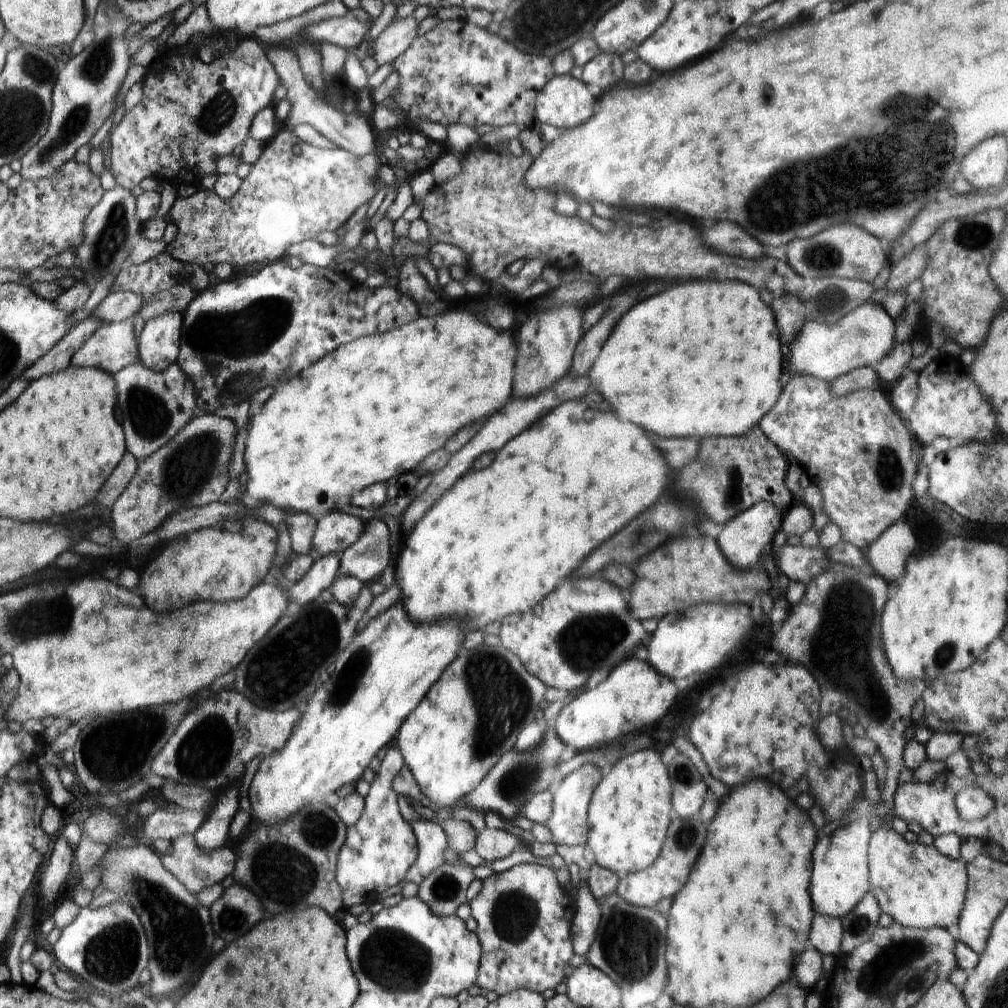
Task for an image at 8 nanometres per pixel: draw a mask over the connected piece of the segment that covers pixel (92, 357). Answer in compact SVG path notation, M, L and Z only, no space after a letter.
M132 320L117 321L108 323L96 330L74 354L71 366L91 367L105 371L107 374L114 374L123 368L131 365L141 364L140 352L138 352L138 343L134 336Z

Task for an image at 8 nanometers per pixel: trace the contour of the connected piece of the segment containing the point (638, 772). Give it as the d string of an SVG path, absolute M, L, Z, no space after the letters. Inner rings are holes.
M640 750L616 762L594 789L589 803L587 843L594 853L595 864L614 872L619 880L652 866L660 855L674 814L671 800L668 770L656 750Z

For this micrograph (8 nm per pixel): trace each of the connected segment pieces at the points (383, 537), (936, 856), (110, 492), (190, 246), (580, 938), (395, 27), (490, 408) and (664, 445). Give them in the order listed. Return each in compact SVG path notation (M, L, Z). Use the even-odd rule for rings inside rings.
M380 519L367 520L358 542L340 554L341 573L370 582L390 564L389 529Z
M892 813L882 817L880 828L869 839L867 854L869 865L869 890L876 898L881 913L889 914L897 924L904 927L926 929L941 927L954 931L959 922L967 894L967 867L962 859L952 859L940 854L932 846L924 846L917 841L908 843L889 825Z
M126 453L125 458L122 458L120 465L113 471L113 475L105 483L94 502L111 509L133 479L138 464L139 462L132 454Z
M287 129L278 131L273 140L272 143L263 145L262 155L252 166L250 174L241 180L241 186L236 192L236 195L232 196L232 198L227 200L220 199L213 189L208 190L203 186L199 186L197 192L194 192L192 196L188 196L187 199L181 198L180 196L176 198L168 218L178 228L178 233L176 239L166 246L165 253L184 264L194 264L200 267L206 263L216 265L221 262L229 263L230 265L235 264L236 266L246 266L246 264L268 264L268 262L278 260L278 258L284 254L284 250L292 246L292 244L297 244L307 239L316 240L315 236L319 232L337 232L340 228L345 226L348 219L360 206L370 202L370 200L374 198L381 187L380 180L377 177L380 162L378 162L374 153L366 154L366 156L354 156L352 152L347 152L339 147L336 149L320 149L299 140L292 131Z
M581 880L575 899L575 914L571 921L573 952L584 956L594 943L596 930L601 918L600 906L589 890L588 880Z
M412 14L404 20L394 19L386 26L380 32L380 36L371 42L371 55L376 60L376 64L380 67L387 62L394 62L398 56L406 52L406 49L416 38L418 25Z
M448 310L426 320L418 318L402 328L342 344L296 374L292 382L278 384L260 414L250 418L244 442L250 482L243 486L266 500L266 506L305 513L317 522L349 504L350 498L364 488L412 472L426 454L442 448L454 436L452 432L488 418L510 402L516 354L518 344L510 330L498 332L464 310Z
M654 436L656 446L666 454L666 462L671 472L677 472L684 464L698 456L698 439L695 438L662 438Z

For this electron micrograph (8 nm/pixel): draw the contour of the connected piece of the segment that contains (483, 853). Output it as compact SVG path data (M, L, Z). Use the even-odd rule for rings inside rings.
M485 827L477 834L475 850L484 861L493 864L496 860L503 859L514 850L518 850L522 844L511 833L503 830L495 830Z

